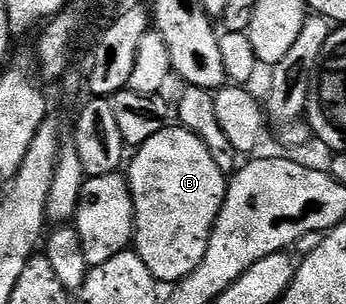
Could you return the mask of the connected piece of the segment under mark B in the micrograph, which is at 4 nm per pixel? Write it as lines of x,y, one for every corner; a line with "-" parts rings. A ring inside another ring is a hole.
165,126
149,142
138,145
135,157
130,157
125,168
135,207
134,251
149,266
156,281
167,286
184,280
205,258
229,183
228,173
213,162
209,146
187,128
174,127

